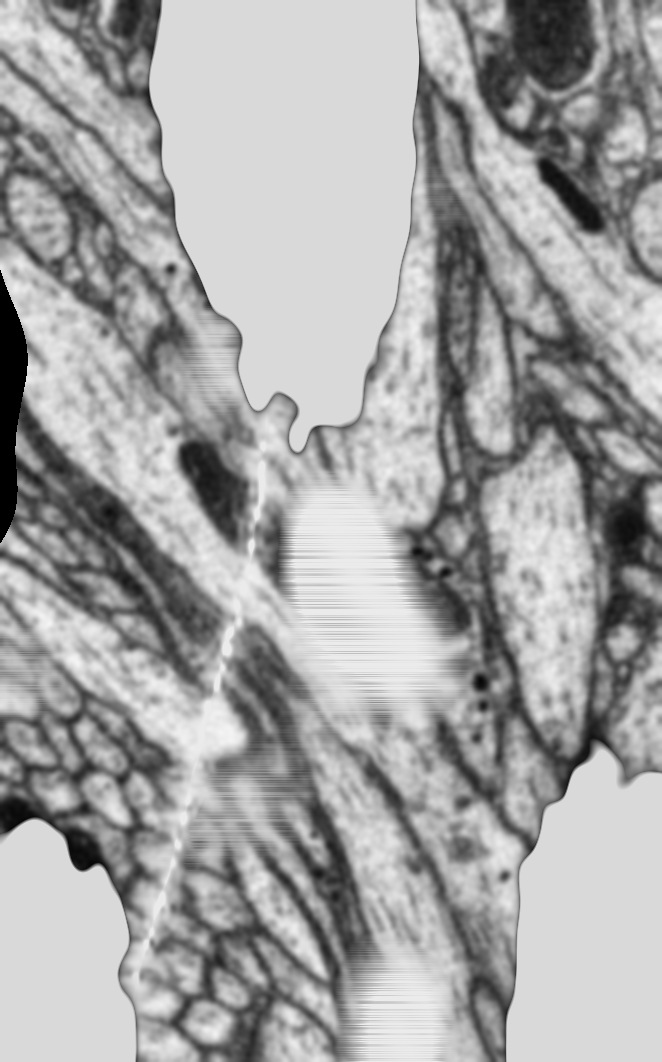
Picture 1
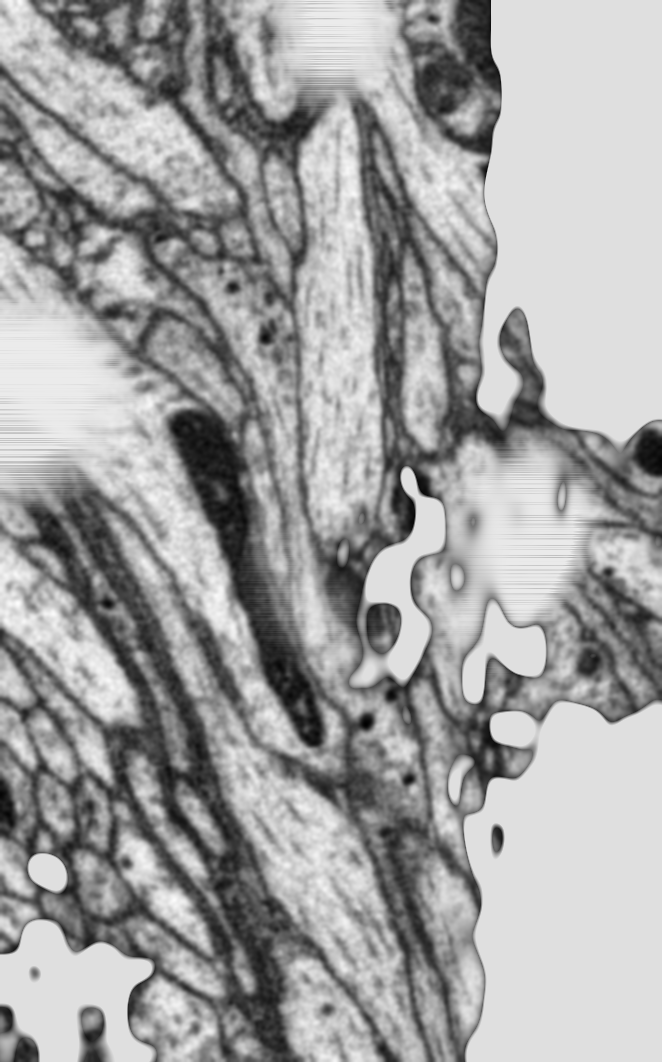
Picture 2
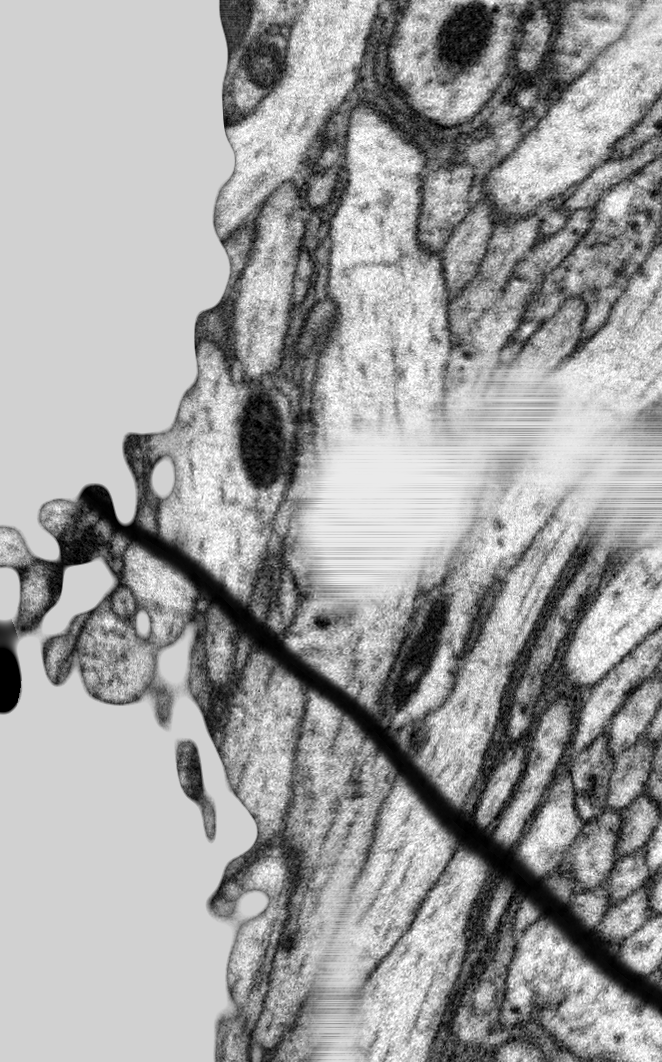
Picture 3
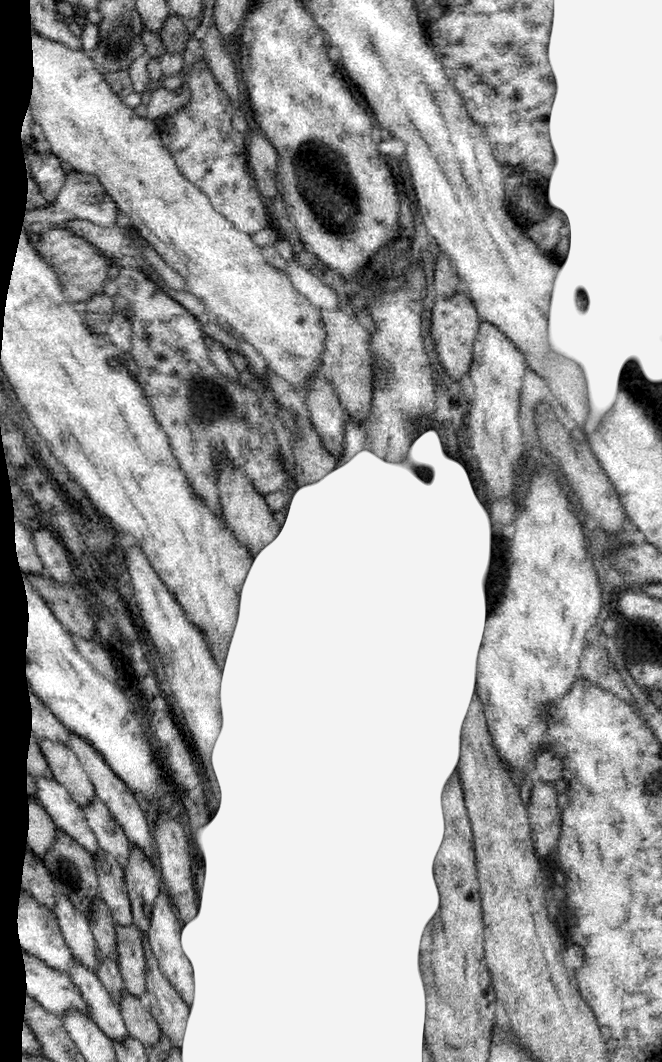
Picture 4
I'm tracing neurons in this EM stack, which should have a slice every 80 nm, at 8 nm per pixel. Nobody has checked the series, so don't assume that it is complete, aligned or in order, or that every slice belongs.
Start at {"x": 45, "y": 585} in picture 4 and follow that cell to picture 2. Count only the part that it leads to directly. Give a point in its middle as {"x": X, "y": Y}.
{"x": 12, "y": 516}

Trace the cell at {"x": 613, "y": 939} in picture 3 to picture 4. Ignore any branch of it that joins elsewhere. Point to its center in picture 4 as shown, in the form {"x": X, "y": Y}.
{"x": 101, "y": 1008}

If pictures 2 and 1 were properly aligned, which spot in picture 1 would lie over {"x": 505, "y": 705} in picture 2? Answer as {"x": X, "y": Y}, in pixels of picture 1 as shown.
{"x": 604, "y": 714}

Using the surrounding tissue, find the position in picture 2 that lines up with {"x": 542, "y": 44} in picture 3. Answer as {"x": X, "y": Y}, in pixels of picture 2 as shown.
{"x": 212, "y": 69}

